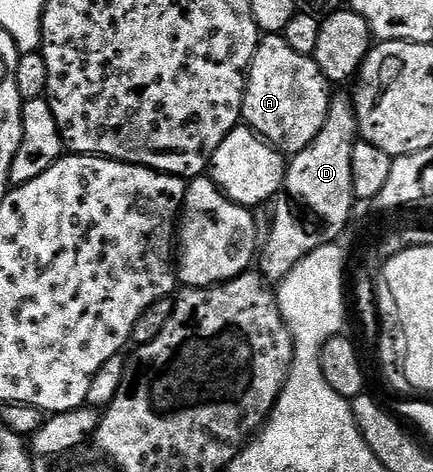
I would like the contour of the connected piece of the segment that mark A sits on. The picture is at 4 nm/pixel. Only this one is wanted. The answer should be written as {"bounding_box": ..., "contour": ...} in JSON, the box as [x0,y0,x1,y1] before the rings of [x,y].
{"bounding_box":[244,33,329,157],"contour":[[[268,33],[260,40],[260,47],[248,68],[248,87],[244,91],[245,124],[249,123],[265,144],[271,145],[281,156],[295,157],[312,145],[320,136],[328,120],[329,80],[315,58],[295,51],[287,38]]]}

